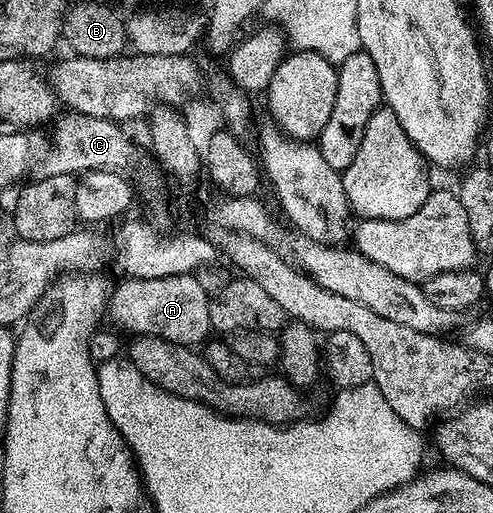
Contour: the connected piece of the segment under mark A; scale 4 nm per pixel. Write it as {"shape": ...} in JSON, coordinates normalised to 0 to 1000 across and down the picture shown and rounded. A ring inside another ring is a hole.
{"shape":[[[394,534],[345,536],[343,540],[318,540],[316,544],[270,544],[252,542],[249,554],[227,565],[221,585],[221,614],[227,614],[254,643],[266,645],[268,655],[314,653],[323,661],[341,661],[353,669],[404,673],[430,651],[428,628],[424,626],[424,602],[428,600],[430,577],[402,552]]]}

